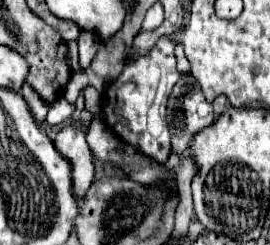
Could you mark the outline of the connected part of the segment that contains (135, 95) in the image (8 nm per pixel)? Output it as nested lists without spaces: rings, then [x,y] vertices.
[[[161,38],[147,56],[139,60],[127,60],[121,76],[113,84],[109,84],[103,94],[105,122],[127,144],[135,146],[137,150],[155,158],[157,162],[165,162],[171,152],[171,136],[169,136],[169,126],[165,122],[165,108],[171,88],[181,76],[175,68],[173,48],[175,44],[169,38]]]

